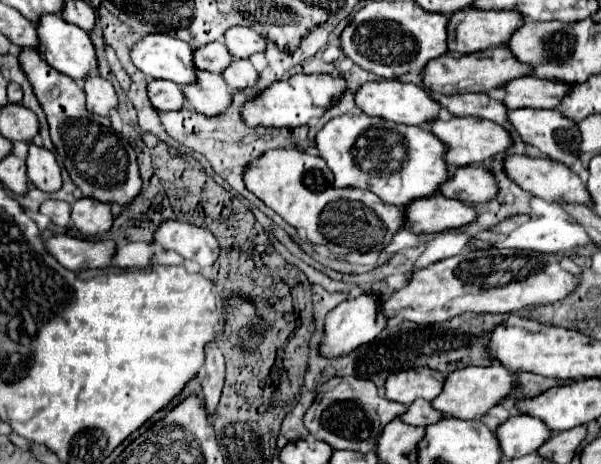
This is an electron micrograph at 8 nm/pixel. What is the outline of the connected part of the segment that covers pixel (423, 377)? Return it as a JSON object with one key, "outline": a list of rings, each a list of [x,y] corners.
{"outline":[[[412,368],[388,376],[384,384],[384,396],[394,402],[410,404],[416,398],[432,402],[442,392],[444,376],[430,368]]]}

